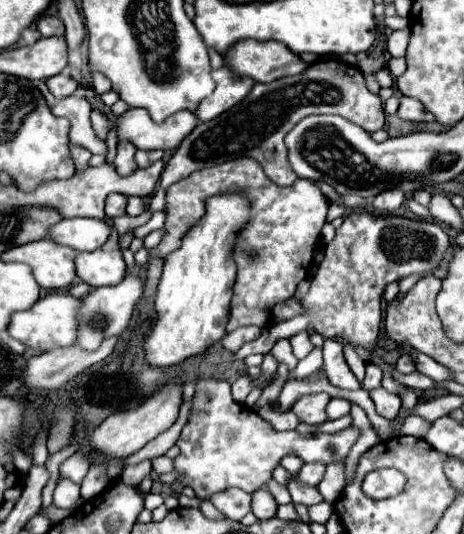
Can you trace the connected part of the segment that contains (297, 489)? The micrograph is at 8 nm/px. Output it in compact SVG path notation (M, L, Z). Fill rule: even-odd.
M297 475L291 477L287 489L289 489L289 493L291 493L293 503L315 505L315 503L321 503L321 501L323 501L323 495L319 493L319 489L317 489L317 487L311 487L311 485L303 485Z

